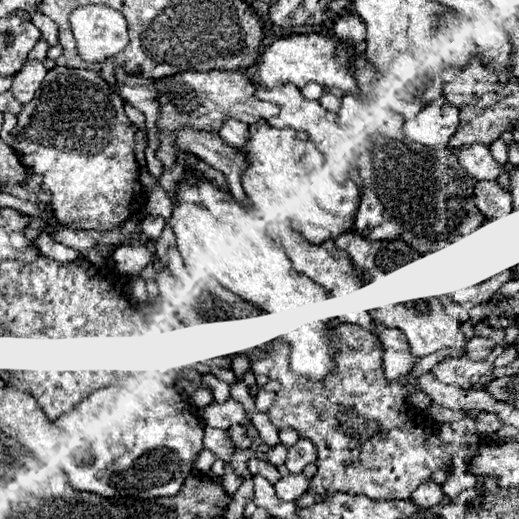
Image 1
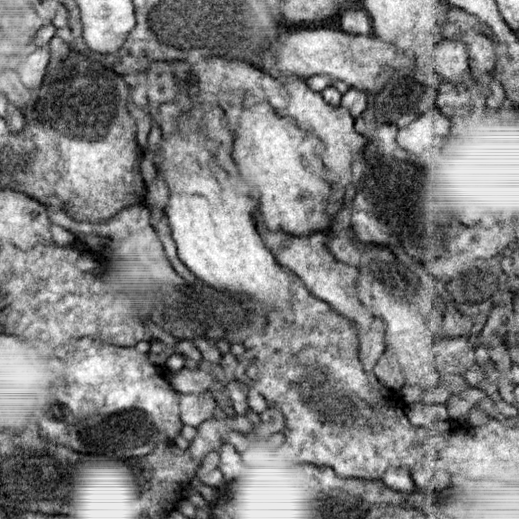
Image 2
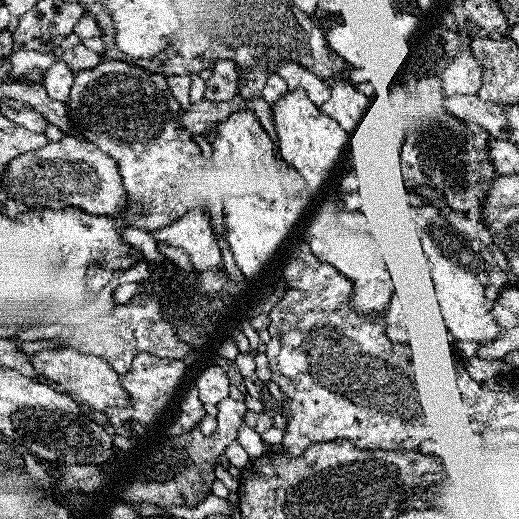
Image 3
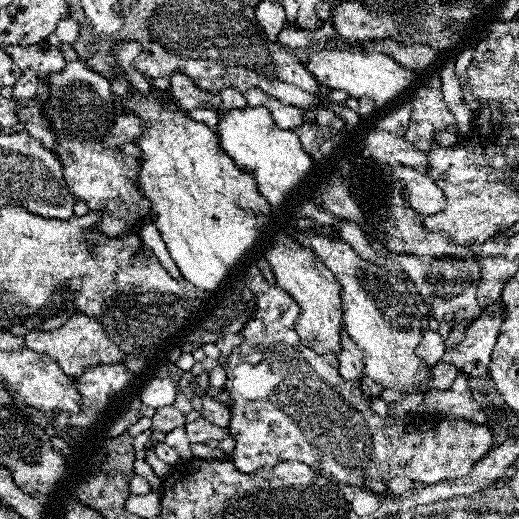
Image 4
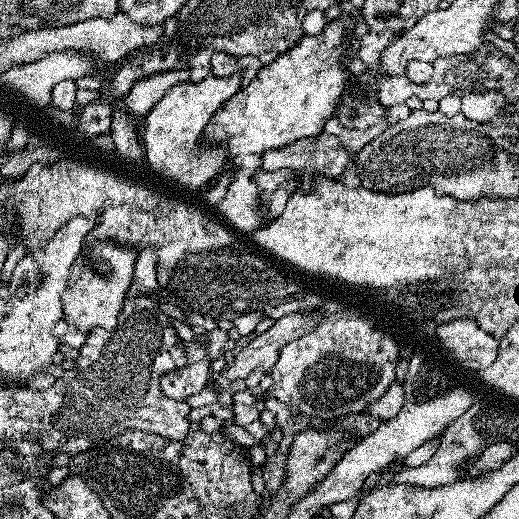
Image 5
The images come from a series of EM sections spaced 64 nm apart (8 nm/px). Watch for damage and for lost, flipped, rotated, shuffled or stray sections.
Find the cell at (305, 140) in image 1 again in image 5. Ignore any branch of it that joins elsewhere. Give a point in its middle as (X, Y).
(171, 131)

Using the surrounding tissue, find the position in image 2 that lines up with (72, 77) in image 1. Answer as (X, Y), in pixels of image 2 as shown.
(76, 59)

